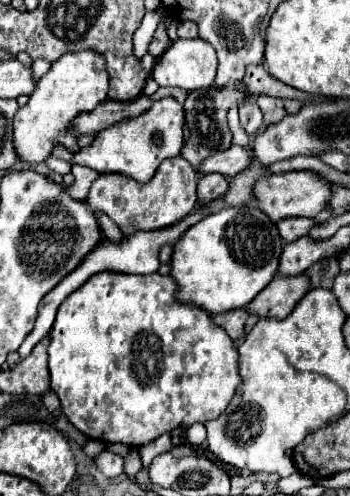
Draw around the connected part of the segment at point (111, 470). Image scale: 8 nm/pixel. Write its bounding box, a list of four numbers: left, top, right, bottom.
[94,450,124,478]

